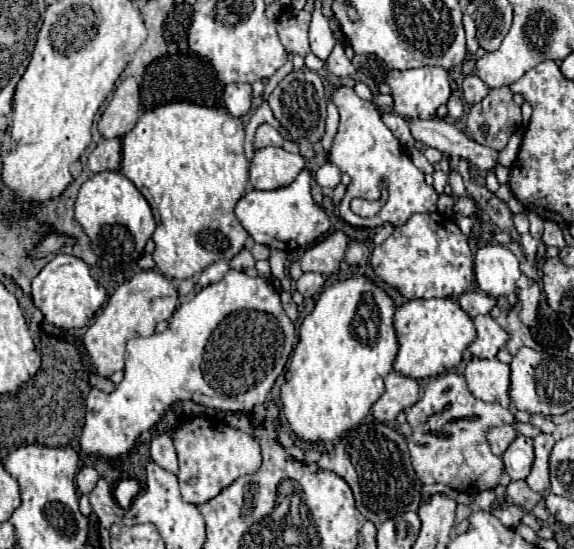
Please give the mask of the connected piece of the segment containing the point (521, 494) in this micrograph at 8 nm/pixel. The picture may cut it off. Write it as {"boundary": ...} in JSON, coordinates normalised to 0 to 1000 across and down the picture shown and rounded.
{"boundary":[[[889,876],[882,902],[889,905],[892,916],[906,920],[913,931],[927,931],[927,923],[944,909],[941,898],[927,894],[927,891],[916,883],[916,876]]]}

